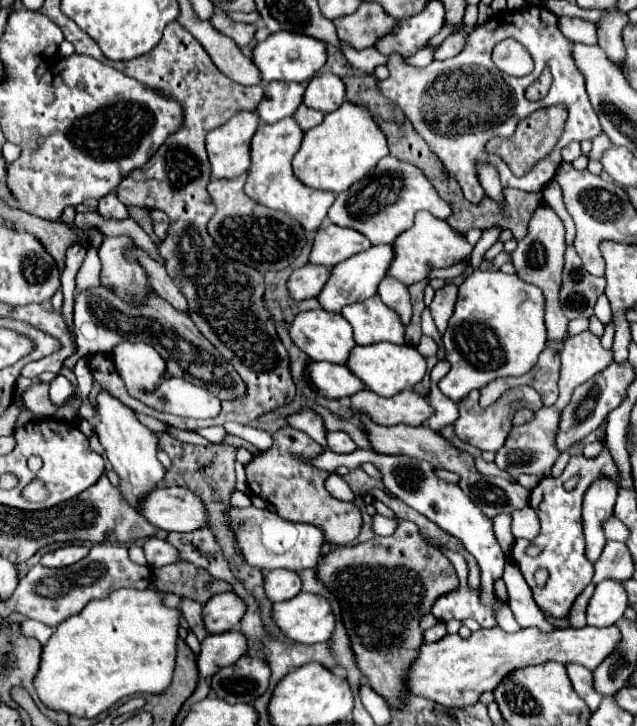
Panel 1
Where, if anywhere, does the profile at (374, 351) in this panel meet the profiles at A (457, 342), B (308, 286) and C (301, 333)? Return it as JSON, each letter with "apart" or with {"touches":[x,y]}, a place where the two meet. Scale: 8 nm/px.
{"A":"apart","B":"apart","C":{"touches":[348,354]}}

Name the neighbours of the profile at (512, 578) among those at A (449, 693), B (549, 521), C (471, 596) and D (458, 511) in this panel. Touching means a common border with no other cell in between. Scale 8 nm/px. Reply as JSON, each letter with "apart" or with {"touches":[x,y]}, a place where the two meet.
{"A":{"touches":[537,629]},"B":{"touches":[529,588]},"C":"apart","D":{"touches":[513,615]}}

